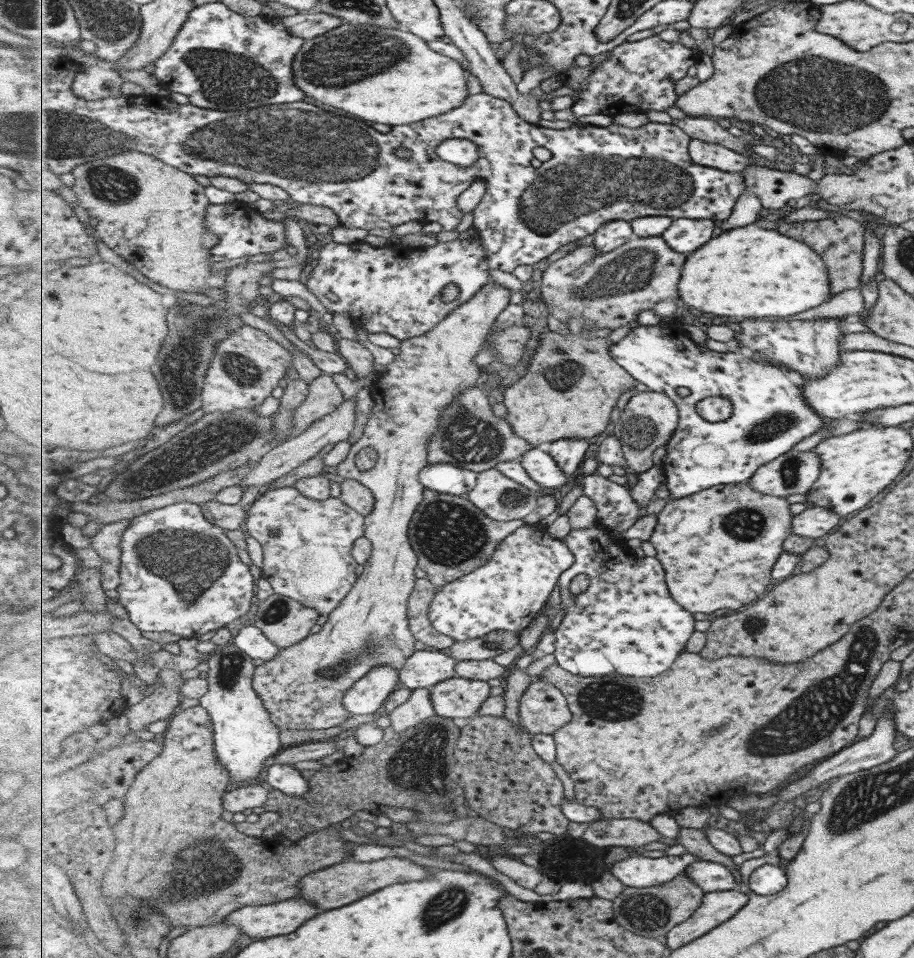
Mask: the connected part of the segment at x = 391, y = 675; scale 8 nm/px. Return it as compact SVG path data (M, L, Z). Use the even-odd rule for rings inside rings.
M377 666L354 685L343 703L351 715L376 715L381 713L387 698L398 690L399 671L391 666Z

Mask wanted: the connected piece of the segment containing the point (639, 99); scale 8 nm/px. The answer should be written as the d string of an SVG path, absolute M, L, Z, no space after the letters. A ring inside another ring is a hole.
M651 35L633 42L623 42L622 45L609 51L609 56L597 64L589 78L585 90L574 90L578 100L571 107L576 116L591 116L591 114L627 114L649 110L667 112L669 106L676 104L677 81L688 75L688 70L699 62L699 54L695 49L687 48L676 41L665 42L658 35Z

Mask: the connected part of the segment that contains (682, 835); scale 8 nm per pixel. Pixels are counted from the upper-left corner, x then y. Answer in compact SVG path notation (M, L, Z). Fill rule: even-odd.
M681 826L679 836L674 842L679 842L679 844L683 845L689 853L697 856L699 861L719 862L719 864L729 866L734 873L737 873L735 871L735 862L731 860L729 855L722 853L713 846L703 829L691 829Z

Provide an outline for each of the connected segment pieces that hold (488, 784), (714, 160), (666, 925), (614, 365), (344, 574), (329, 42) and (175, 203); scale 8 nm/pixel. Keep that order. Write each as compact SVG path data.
M475 716L461 729L455 757L461 765L461 779L466 788L469 806L480 817L523 835L526 832L550 832L553 835L569 832L569 820L563 813L565 790L557 772L533 750L532 734L524 724L511 722L510 719L493 716Z
M701 139L690 141L690 156L697 164L738 173L755 164L755 159L731 148Z
M683 870L675 880L661 884L661 886L651 886L649 889L625 888L614 900L615 914L618 922L627 930L634 932L644 938L664 938L678 924L684 923L688 918L698 912L698 908L703 905L706 891L703 890L694 879Z
M539 334L538 347L527 373L504 391L506 419L519 437L544 448L563 438L593 440L611 422L618 401L637 386L638 380L610 353L609 338Z
M280 487L260 493L248 507L248 516L243 527L246 535L252 536L261 544L262 577L271 584L275 593L315 608L321 614L330 615L355 586L359 576L355 574L358 562L352 555L352 550L355 541L365 536L365 516L347 506L340 497L315 500L305 497L297 487Z
M345 23L342 27L330 30L323 36L306 40L294 62L295 82L307 93L307 98L301 101L315 104L325 111L342 116L346 115L342 110L347 110L365 120L389 124L390 127L397 124L413 124L459 108L470 96L469 84L467 84L469 74L470 71L467 71L462 63L431 48L428 41L411 31L404 28L387 28L359 23Z
M129 150L121 154L115 154L115 156L109 158L95 158L91 162L79 165L73 170L69 182L69 195L75 197L80 206L87 211L101 241L116 254L123 256L125 260L131 260L131 262L135 264L135 268L137 268L145 278L149 278L151 282L161 284L161 286L165 286L165 288L171 288L171 290L175 290L177 294L203 294L205 288L219 286L221 282L218 277L220 277L222 273L216 273L211 270L213 262L209 262L209 258L211 258L212 255L211 250L221 243L221 238L219 234L215 235L207 228L207 212L212 203L206 196L206 187L201 186L201 184L195 180L195 175L189 174L187 171L179 170L179 168L175 168L159 160L159 158L151 156L151 154L145 154L145 152L139 152L137 150Z

